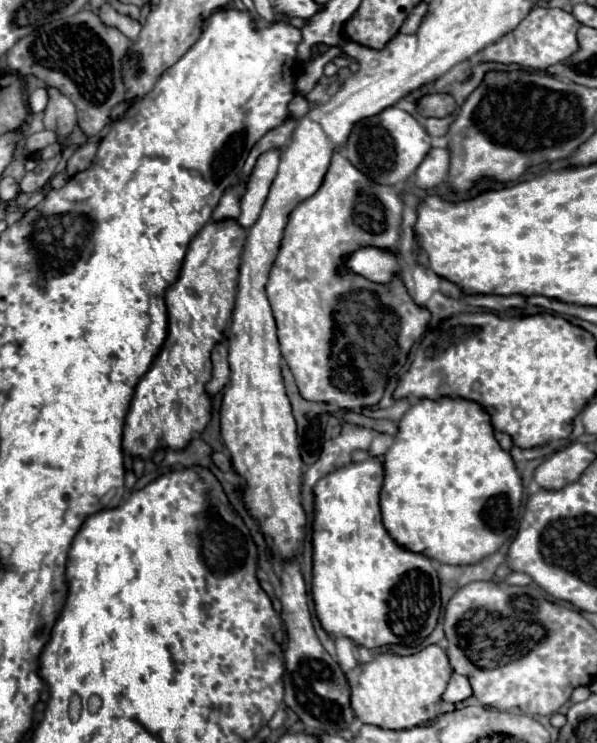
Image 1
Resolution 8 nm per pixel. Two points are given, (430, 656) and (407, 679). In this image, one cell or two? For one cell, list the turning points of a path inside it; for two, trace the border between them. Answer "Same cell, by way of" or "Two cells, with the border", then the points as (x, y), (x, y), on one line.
Same cell, by way of (408, 663)

